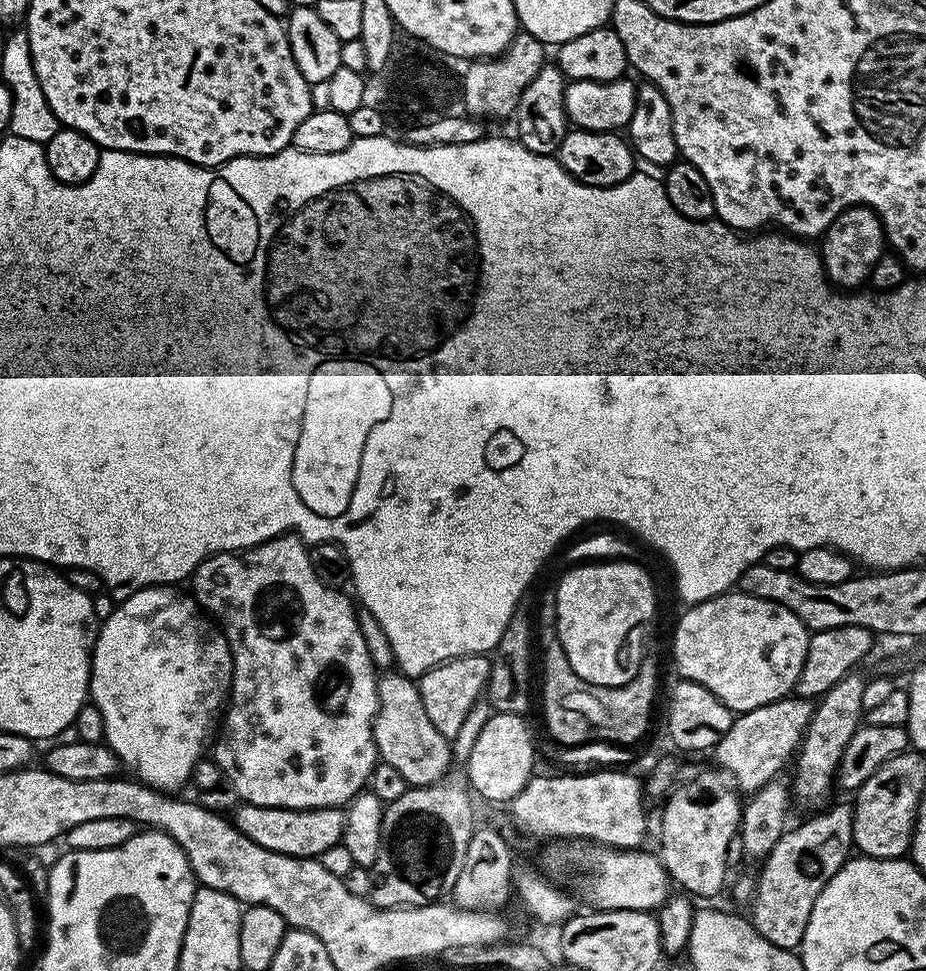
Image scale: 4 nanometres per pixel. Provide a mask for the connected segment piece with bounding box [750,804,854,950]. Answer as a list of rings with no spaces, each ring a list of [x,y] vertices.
[[[844,804],[827,808],[809,815],[812,817],[802,821],[797,828],[789,827],[759,865],[760,877],[755,877],[754,895],[750,900],[750,919],[758,934],[779,948],[799,949],[818,894],[822,894],[830,878],[834,878],[850,859],[851,852],[848,851],[853,851],[852,808]]]

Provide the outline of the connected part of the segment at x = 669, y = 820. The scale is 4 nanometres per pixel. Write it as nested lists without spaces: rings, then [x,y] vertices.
[[[700,772],[685,784],[677,783],[669,791],[668,805],[660,816],[660,862],[668,872],[669,881],[692,898],[716,896],[723,890],[724,879],[730,872],[726,846],[730,846],[730,838],[740,830],[741,797],[723,775],[715,775]]]

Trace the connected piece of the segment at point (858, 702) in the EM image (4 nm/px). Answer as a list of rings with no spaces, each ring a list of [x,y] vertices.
[[[849,674],[832,685],[830,691],[819,697],[818,703],[812,709],[812,717],[804,731],[804,739],[794,757],[796,773],[790,776],[790,792],[800,804],[816,810],[825,803],[824,799],[834,788],[834,777],[840,767],[840,760],[844,757],[846,742],[854,738],[854,734],[862,727],[866,716],[866,709],[862,706],[862,690],[866,683],[865,677]]]

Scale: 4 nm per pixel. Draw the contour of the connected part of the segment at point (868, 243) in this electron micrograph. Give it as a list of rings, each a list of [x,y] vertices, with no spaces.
[[[855,204],[852,208],[842,210],[842,214],[838,214],[838,218],[834,218],[834,222],[830,222],[824,232],[818,251],[829,284],[840,290],[856,290],[867,285],[878,258],[886,251],[886,237],[880,215],[865,204]]]

